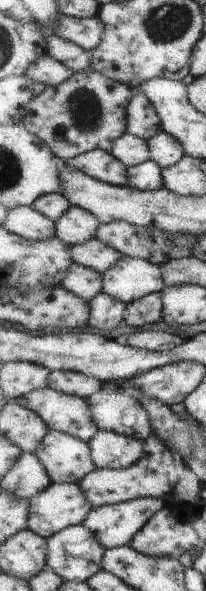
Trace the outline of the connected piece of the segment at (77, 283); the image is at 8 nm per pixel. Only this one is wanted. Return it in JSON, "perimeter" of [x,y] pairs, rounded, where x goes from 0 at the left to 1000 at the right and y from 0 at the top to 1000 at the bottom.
{"perimeter":[[[364,445],[354,455],[306,475],[301,484],[442,511],[505,496],[510,469],[500,460],[481,460],[466,453]]]}

